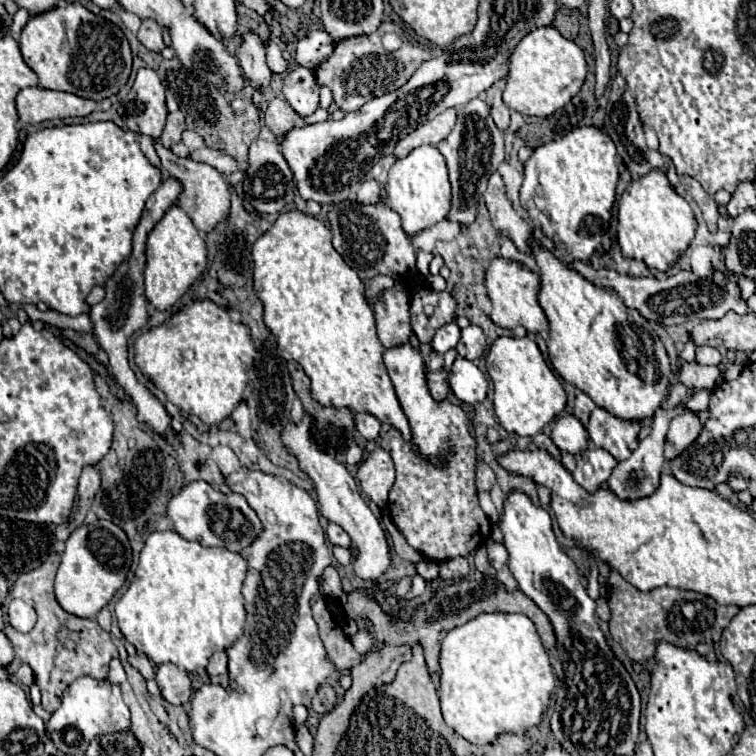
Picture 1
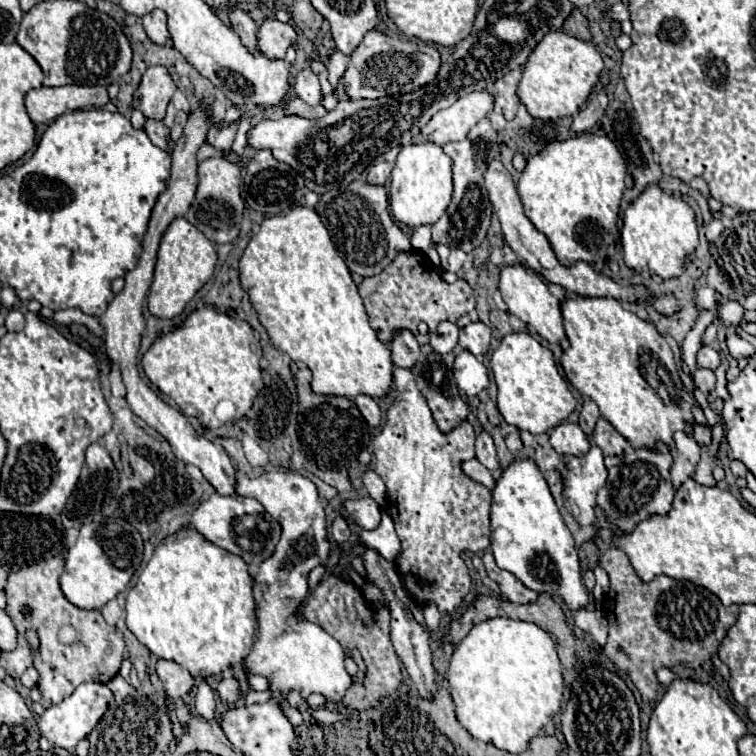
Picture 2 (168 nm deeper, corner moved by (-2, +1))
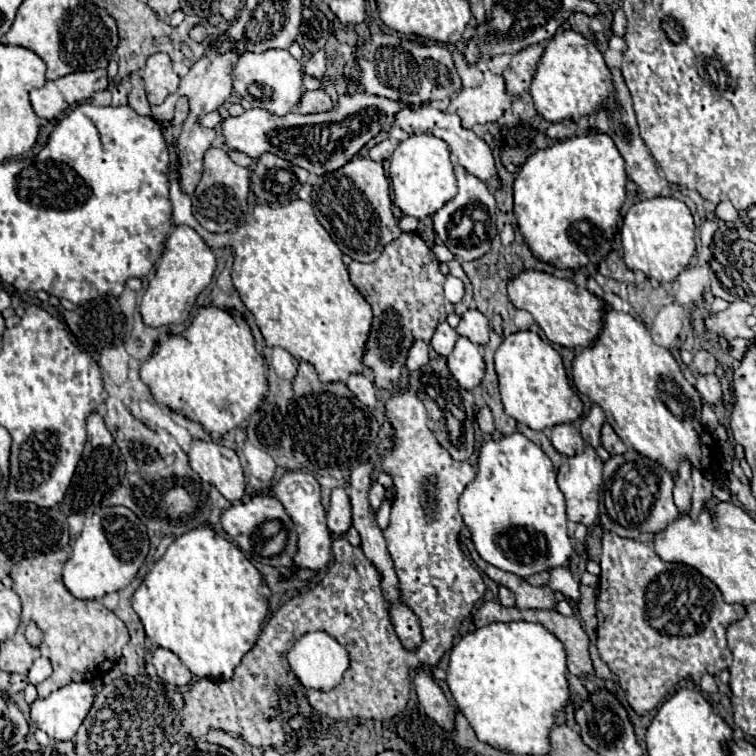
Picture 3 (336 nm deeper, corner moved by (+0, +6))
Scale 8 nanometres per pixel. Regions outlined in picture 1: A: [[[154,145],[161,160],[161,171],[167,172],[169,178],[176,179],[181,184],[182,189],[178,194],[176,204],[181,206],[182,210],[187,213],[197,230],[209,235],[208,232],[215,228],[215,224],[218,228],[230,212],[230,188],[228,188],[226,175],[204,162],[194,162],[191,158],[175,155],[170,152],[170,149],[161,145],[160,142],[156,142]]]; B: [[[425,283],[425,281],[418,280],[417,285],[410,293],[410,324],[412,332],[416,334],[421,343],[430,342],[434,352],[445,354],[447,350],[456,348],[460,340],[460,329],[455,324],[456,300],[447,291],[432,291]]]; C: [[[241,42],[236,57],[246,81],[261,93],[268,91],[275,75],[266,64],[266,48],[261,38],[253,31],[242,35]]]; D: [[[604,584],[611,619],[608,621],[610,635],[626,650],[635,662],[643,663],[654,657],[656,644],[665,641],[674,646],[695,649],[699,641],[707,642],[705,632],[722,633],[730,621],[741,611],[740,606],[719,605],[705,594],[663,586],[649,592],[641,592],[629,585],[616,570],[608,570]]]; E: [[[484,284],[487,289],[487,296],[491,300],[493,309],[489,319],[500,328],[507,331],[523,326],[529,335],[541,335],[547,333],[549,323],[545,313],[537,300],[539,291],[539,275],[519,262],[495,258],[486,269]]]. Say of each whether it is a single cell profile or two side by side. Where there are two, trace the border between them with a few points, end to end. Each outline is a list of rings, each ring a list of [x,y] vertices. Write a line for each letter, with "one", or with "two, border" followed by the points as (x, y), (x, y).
A: one
B: two, border (454, 321), (445, 323), (432, 336), (430, 342)
C: one
D: one
E: one

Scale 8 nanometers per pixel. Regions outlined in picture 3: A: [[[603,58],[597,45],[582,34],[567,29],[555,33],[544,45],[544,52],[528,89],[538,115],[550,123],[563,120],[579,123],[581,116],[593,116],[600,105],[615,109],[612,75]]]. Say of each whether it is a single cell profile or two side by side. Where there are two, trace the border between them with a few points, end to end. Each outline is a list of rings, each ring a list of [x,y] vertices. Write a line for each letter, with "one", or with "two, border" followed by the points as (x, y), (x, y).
A: one

